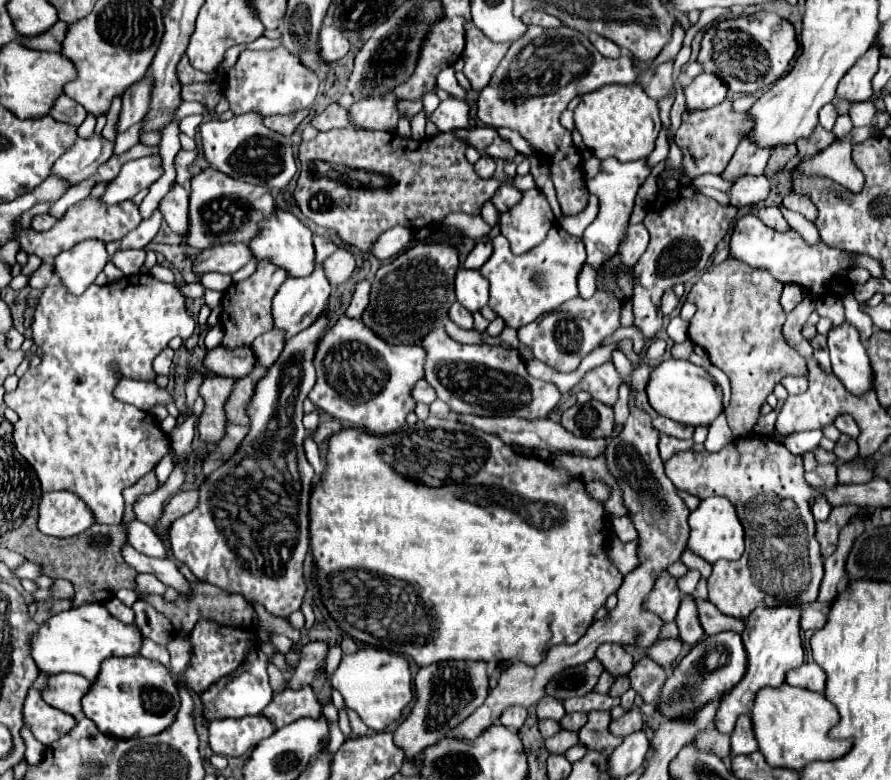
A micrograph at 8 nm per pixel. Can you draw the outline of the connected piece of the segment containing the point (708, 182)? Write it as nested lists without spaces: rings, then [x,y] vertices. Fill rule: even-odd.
[[[703,174],[703,176],[697,176],[697,178],[691,180],[691,184],[693,184],[695,188],[713,186],[713,188],[717,188],[717,190],[721,190],[721,186],[723,186],[723,192],[729,192],[729,188],[731,188],[731,186],[729,186],[723,178],[719,178],[717,174]]]

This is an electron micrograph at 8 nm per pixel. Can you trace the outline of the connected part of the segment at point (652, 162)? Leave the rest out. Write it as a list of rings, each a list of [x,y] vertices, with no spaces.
[[[661,130],[661,134],[659,134],[659,138],[655,142],[655,150],[647,158],[647,166],[655,168],[659,162],[663,162],[667,158],[667,152],[669,152],[669,144],[667,144],[667,138],[665,138],[665,130]]]

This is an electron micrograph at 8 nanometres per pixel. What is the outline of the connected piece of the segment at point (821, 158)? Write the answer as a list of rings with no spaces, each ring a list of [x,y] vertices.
[[[853,128],[845,138],[839,138],[811,160],[803,160],[797,164],[799,172],[805,176],[825,176],[851,192],[861,192],[865,176],[855,168],[851,158],[851,148],[871,136],[869,128]]]

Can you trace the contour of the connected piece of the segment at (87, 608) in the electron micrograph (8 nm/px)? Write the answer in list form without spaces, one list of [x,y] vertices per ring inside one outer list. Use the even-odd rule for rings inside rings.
[[[83,604],[67,612],[55,614],[39,628],[31,640],[31,656],[37,666],[49,674],[73,672],[87,680],[97,680],[101,662],[111,656],[137,656],[143,646],[143,636],[135,624],[123,624],[115,620],[105,604]]]

